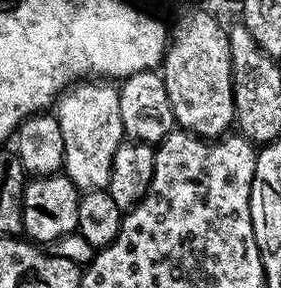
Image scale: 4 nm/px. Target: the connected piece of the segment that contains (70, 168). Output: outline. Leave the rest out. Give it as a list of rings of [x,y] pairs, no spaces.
[[[106,81],[79,82],[59,96],[54,113],[60,121],[60,131],[64,140],[63,172],[81,192],[105,190],[108,181],[111,179],[112,157],[115,156],[116,149],[125,140],[117,88]]]

